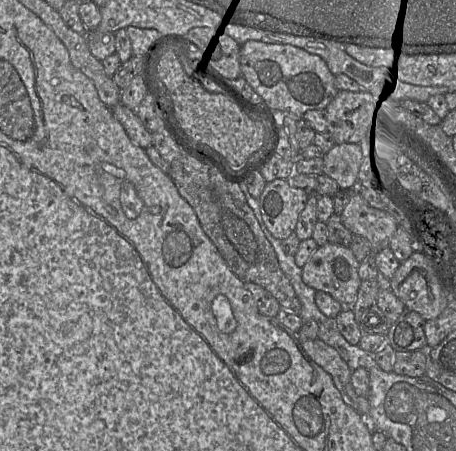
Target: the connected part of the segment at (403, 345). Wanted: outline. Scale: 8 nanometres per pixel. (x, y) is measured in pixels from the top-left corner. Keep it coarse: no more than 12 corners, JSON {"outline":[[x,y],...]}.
{"outline":[[405,310],[387,333],[395,352],[426,350],[425,320]]}

